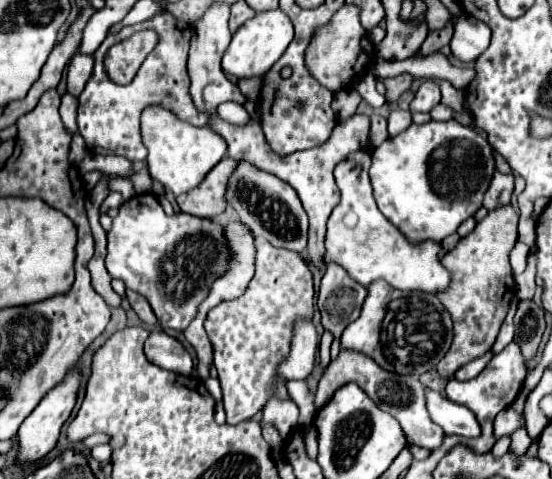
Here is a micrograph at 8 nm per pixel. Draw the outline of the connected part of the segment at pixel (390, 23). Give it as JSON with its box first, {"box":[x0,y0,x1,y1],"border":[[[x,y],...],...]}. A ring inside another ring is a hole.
{"box":[375,16,427,60],"border":[[[419,16],[421,26],[413,28],[409,24],[401,24],[401,20],[387,20],[387,34],[375,46],[375,54],[385,60],[405,60],[415,56],[419,46],[427,36],[425,16]]]}

